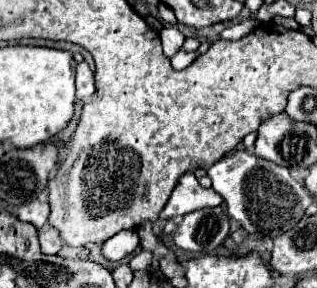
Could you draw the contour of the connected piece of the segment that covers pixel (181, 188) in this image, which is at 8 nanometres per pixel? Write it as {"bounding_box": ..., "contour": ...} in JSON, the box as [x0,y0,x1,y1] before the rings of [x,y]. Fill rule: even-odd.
{"bounding_box":[161,173,223,219],"contour":[[[185,173],[179,177],[175,189],[171,191],[171,197],[167,205],[161,211],[161,219],[173,219],[183,217],[185,213],[191,213],[199,207],[217,207],[223,203],[223,197],[215,193],[213,189],[203,189],[193,173]]]}

